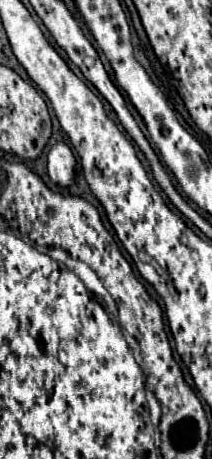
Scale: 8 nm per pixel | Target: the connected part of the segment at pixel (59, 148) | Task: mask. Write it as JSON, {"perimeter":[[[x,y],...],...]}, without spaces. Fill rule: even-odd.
{"perimeter":[[[54,143],[48,151],[48,175],[54,185],[70,187],[74,183],[76,157],[66,143]]]}

